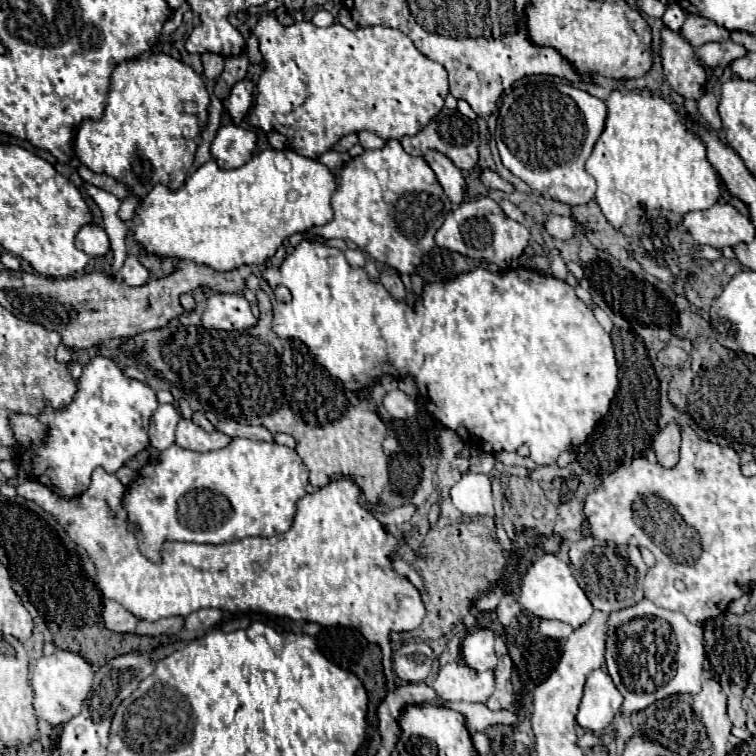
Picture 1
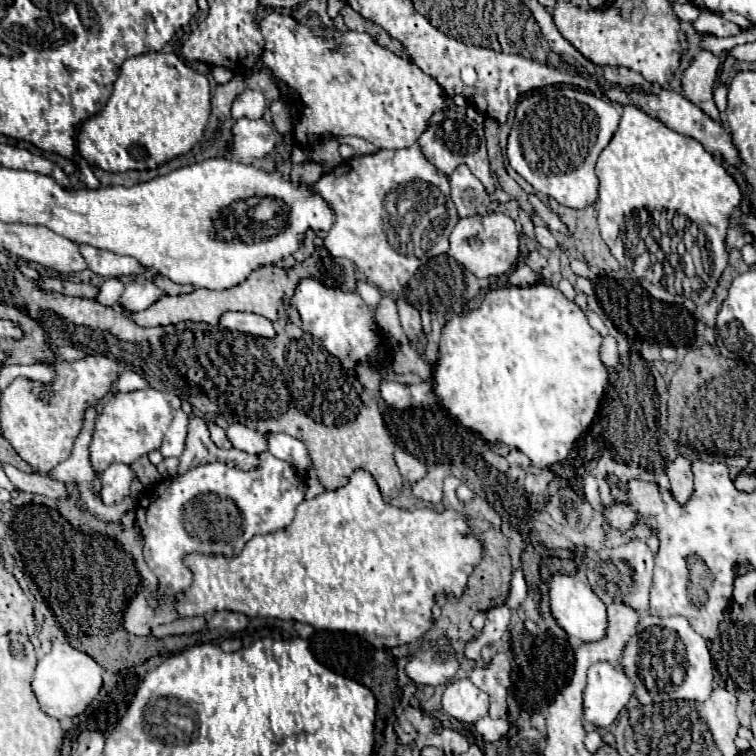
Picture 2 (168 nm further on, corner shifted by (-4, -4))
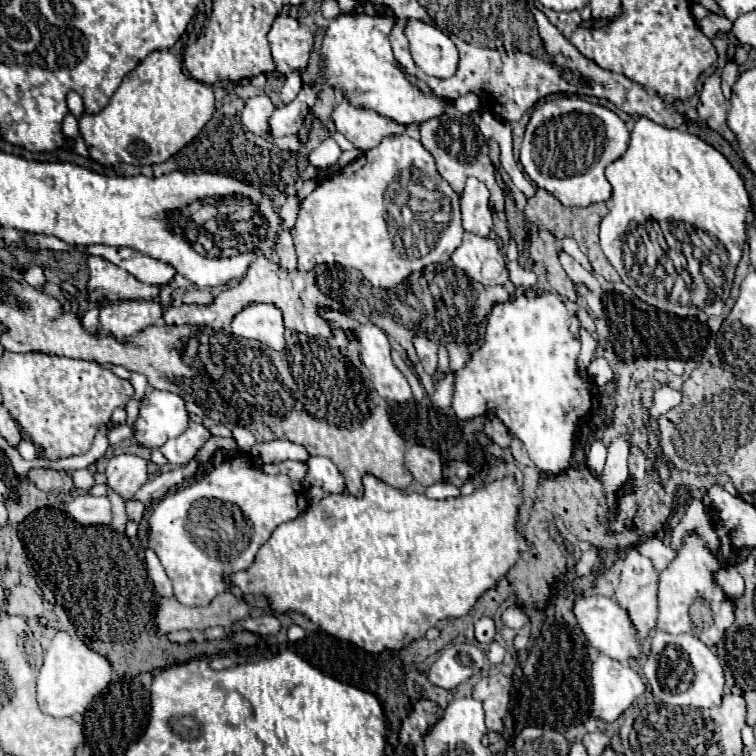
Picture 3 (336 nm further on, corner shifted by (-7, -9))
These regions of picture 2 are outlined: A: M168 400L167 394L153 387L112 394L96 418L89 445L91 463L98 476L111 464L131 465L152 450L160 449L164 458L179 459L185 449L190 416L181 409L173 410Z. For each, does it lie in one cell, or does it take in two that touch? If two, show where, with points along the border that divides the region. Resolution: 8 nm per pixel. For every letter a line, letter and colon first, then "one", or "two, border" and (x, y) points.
A: two, border (174, 410), (172, 419), (162, 437), (160, 448)

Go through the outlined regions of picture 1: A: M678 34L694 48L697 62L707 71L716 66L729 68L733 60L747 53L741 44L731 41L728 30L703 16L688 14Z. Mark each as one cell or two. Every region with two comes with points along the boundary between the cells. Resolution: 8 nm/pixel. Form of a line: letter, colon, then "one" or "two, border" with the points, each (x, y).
A: two, border (729, 39), (721, 42), (703, 43), (694, 49)

